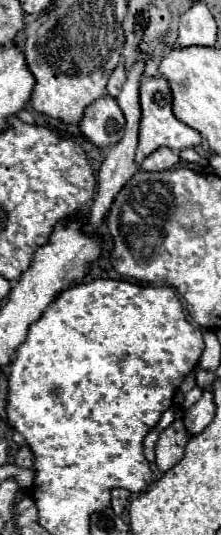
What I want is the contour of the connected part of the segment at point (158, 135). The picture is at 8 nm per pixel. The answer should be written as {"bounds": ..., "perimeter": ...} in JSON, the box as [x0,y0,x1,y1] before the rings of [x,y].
{"bounds":[135,77,201,165],"perimeter":[[[145,77],[141,81],[141,109],[143,109],[143,117],[141,117],[141,129],[139,129],[139,147],[135,153],[135,163],[141,165],[141,161],[151,155],[155,149],[159,147],[169,147],[169,149],[187,149],[187,147],[195,147],[201,143],[201,135],[187,127],[185,123],[181,123],[175,115],[173,115],[173,97],[171,97],[171,89],[165,77]]]}

